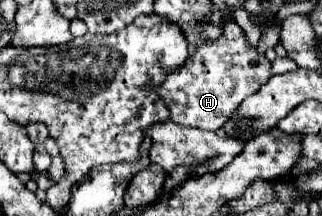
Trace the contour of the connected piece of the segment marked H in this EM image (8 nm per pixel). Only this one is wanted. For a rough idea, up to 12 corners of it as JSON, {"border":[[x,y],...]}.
{"border":[[234,19],[154,87],[170,119],[218,131],[270,79]]}

